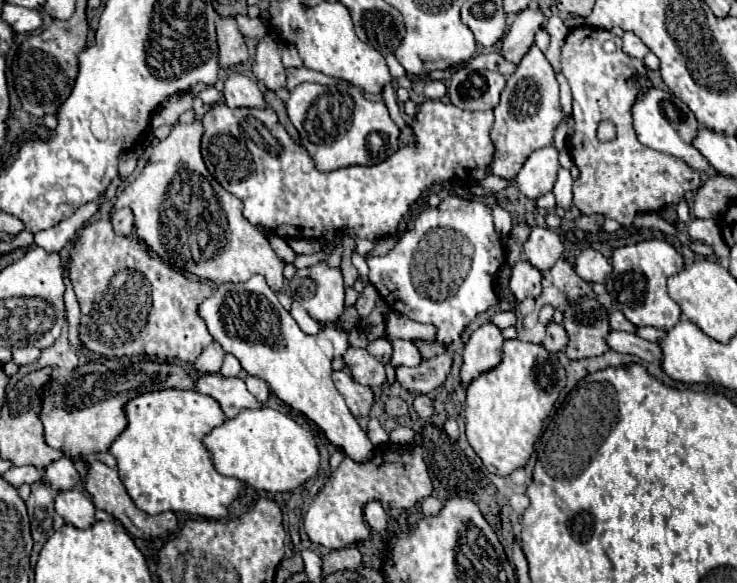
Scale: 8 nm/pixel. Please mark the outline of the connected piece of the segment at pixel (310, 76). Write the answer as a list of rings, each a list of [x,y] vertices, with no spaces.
[[[288,68],[288,90],[292,92],[298,84],[302,82],[318,82],[318,84],[338,84],[336,78],[330,78],[330,76],[324,76],[320,72],[314,72],[314,70],[308,70],[308,68]]]

